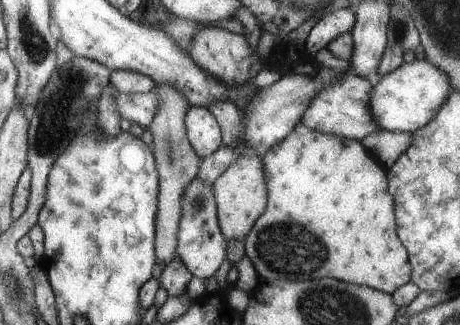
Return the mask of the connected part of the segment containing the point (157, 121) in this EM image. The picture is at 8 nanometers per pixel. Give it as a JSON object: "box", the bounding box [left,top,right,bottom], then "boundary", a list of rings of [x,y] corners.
{"box":[149,85,202,270],"boundary":[[[156,85],[159,92],[160,104],[150,123],[149,130],[153,134],[153,158],[156,161],[156,168],[159,174],[158,206],[155,220],[155,261],[163,270],[167,264],[176,257],[177,232],[181,217],[181,200],[186,185],[198,175],[202,162],[190,141],[187,139],[184,117],[190,105],[182,96],[180,91],[168,85]]]}

